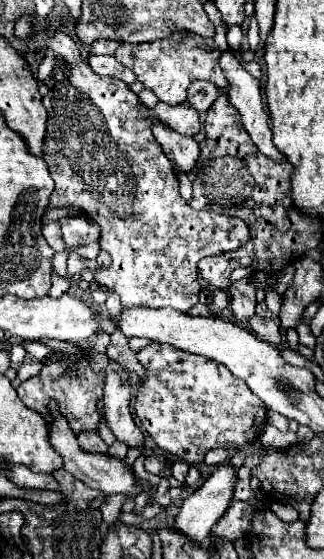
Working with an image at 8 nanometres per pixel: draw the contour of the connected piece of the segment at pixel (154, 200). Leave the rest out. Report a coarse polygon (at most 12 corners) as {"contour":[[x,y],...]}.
{"contour":[[47,40],[49,208],[79,206],[123,306],[199,302],[247,224],[181,198],[121,80]]}

